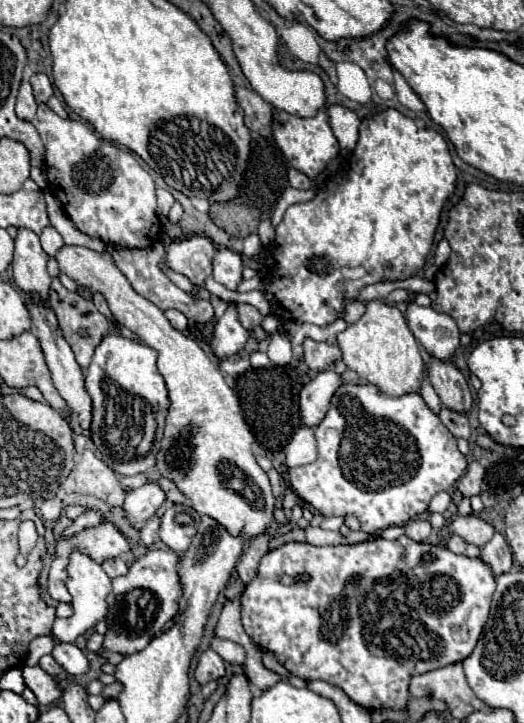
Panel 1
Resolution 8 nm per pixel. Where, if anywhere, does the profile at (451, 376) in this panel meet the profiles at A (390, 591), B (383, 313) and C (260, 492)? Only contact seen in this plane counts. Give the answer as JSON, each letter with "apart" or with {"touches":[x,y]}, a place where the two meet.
{"A":"apart","B":{"touches":[425,366]},"C":"apart"}

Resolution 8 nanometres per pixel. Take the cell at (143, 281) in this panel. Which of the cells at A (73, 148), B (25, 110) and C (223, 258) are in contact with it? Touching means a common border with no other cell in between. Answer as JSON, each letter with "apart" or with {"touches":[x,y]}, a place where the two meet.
{"A":{"touches":[133,247]},"B":"apart","C":"apart"}

